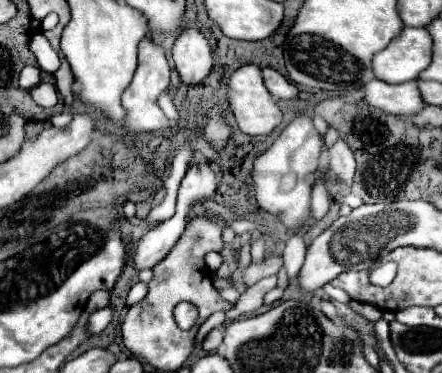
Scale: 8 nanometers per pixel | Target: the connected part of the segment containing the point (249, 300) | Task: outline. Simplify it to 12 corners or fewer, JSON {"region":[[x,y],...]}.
{"region":[[273,275],[254,284],[232,310],[226,322],[250,314],[263,304],[263,296],[276,287]]}

